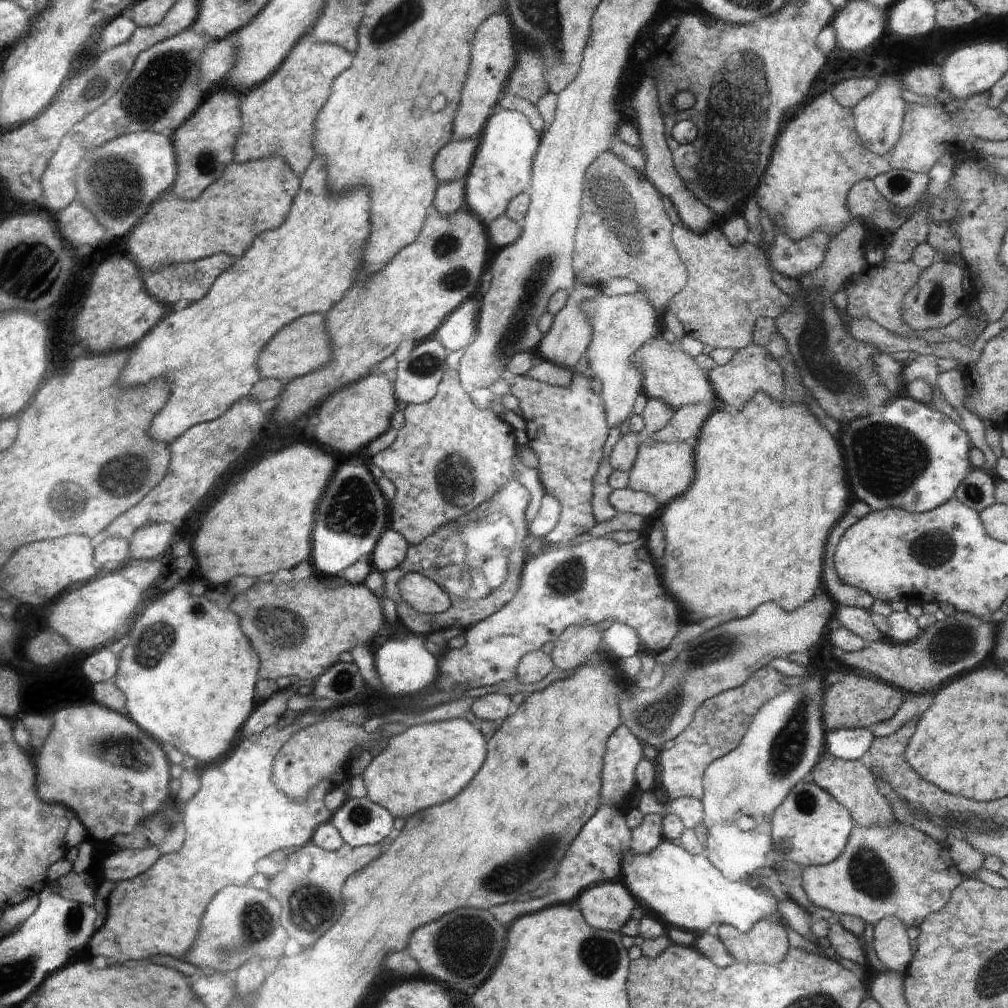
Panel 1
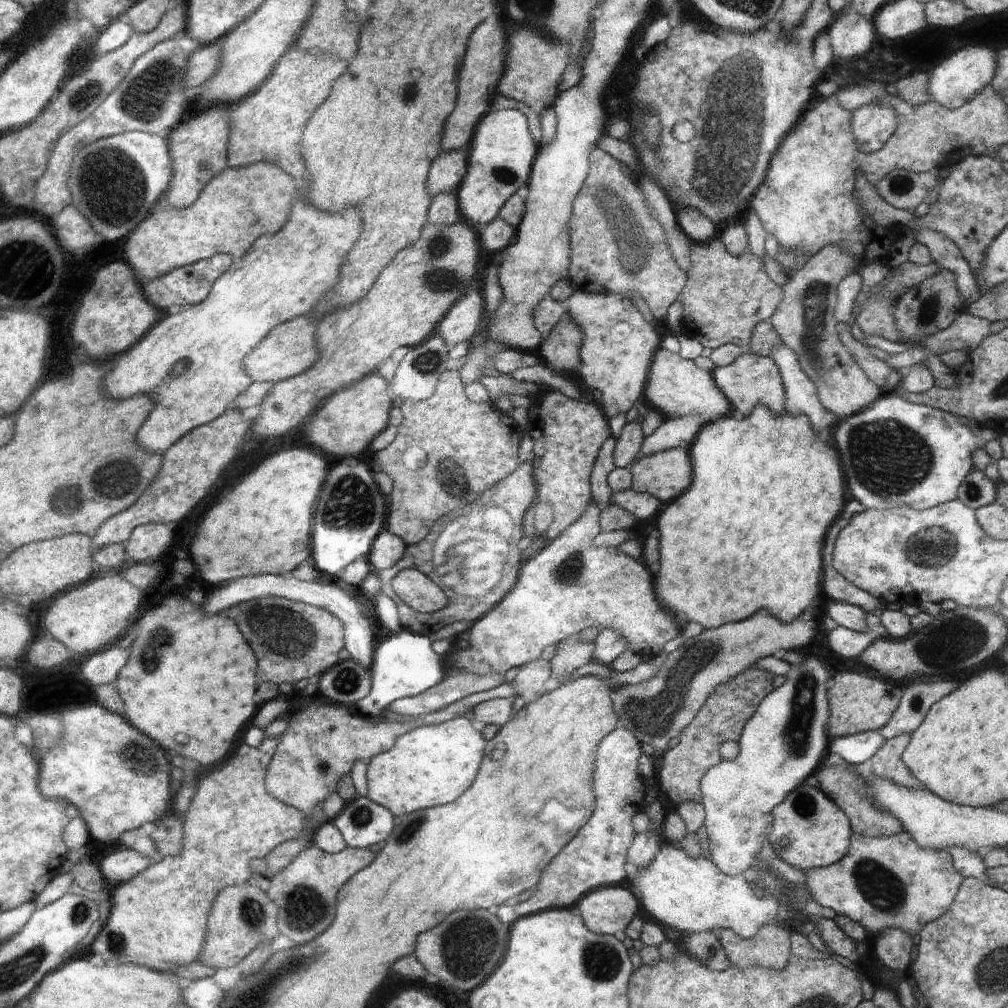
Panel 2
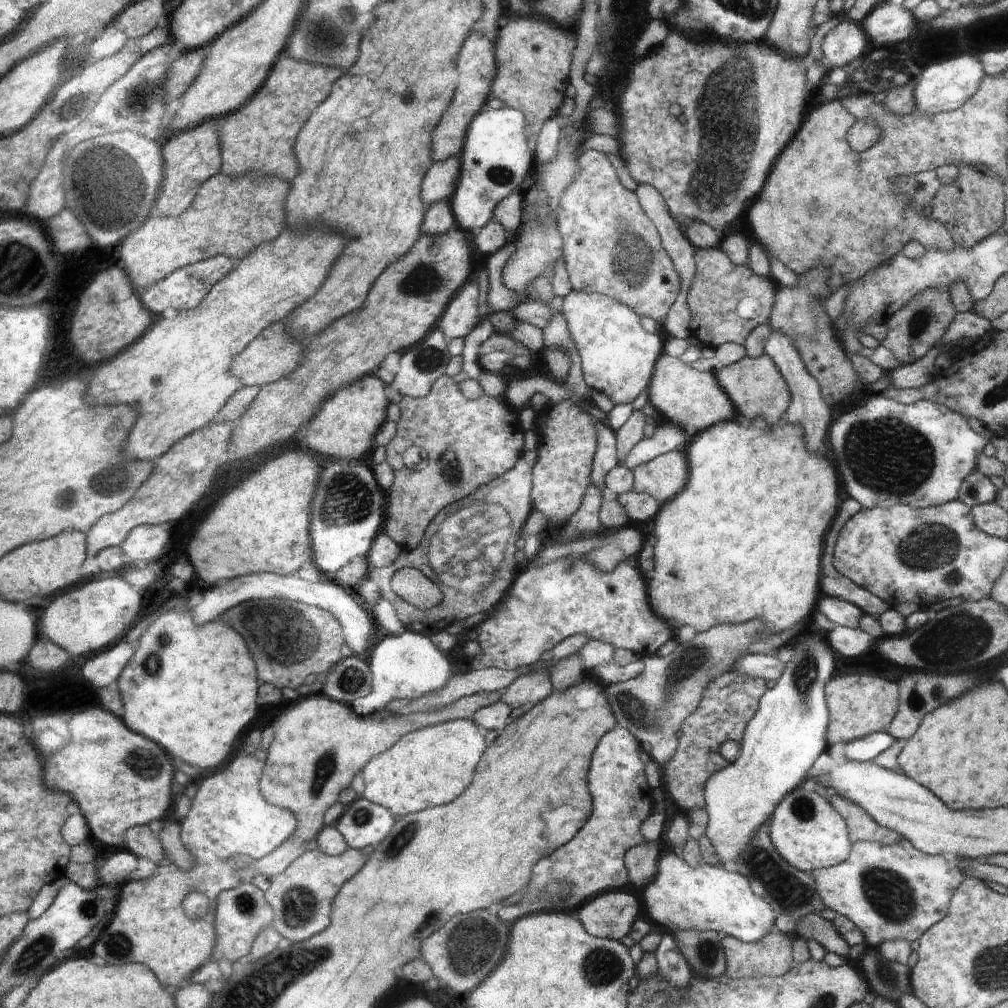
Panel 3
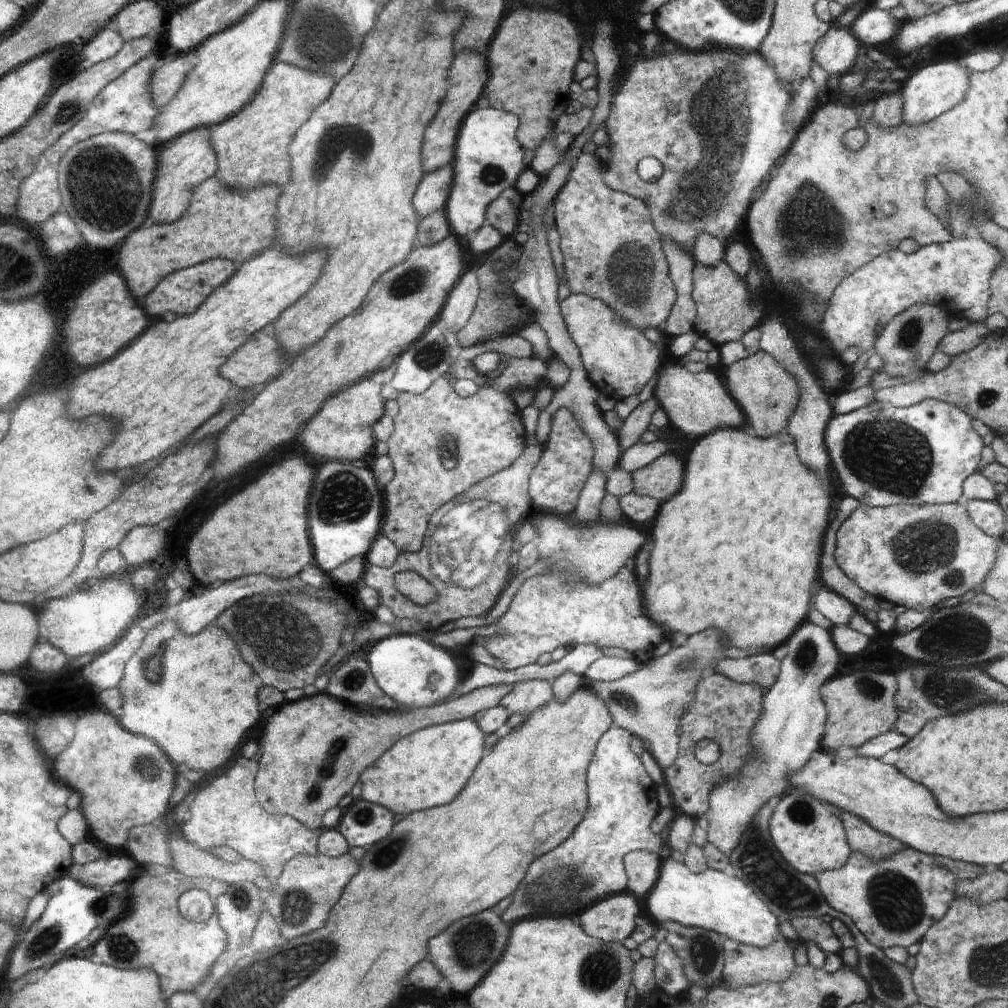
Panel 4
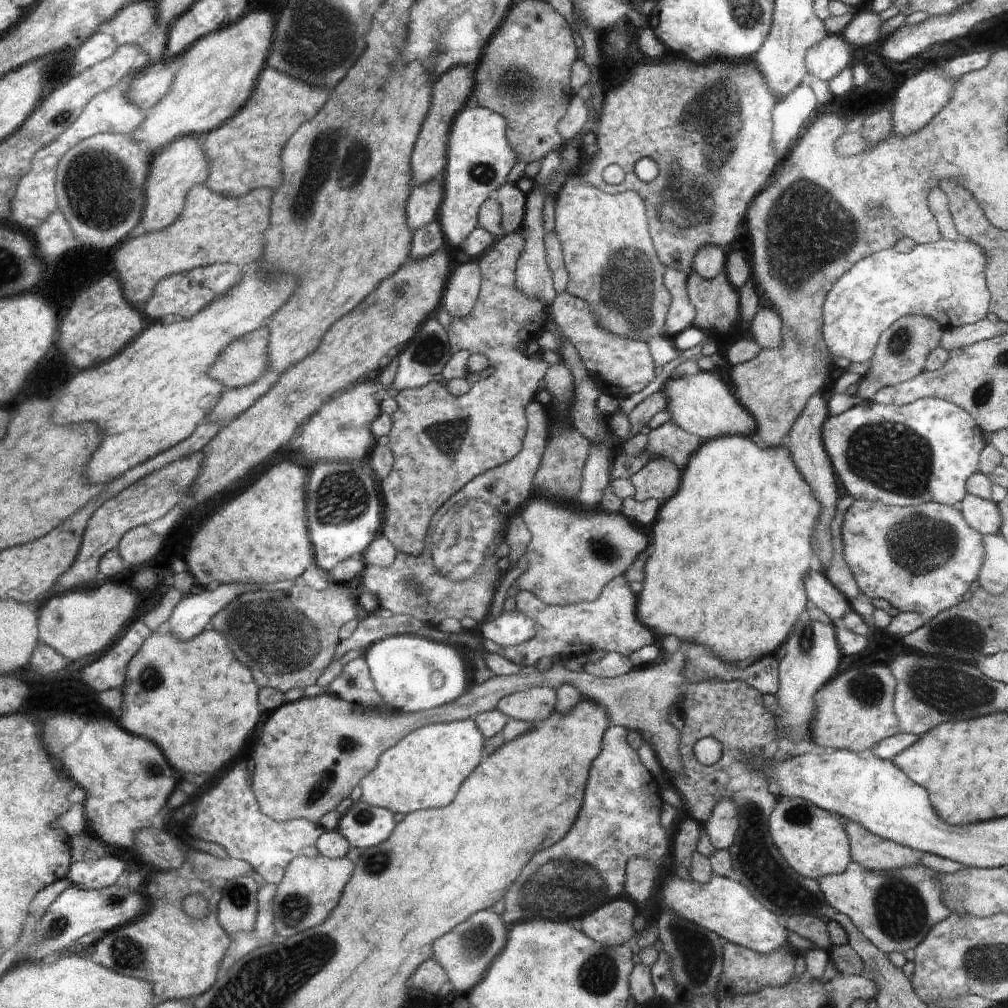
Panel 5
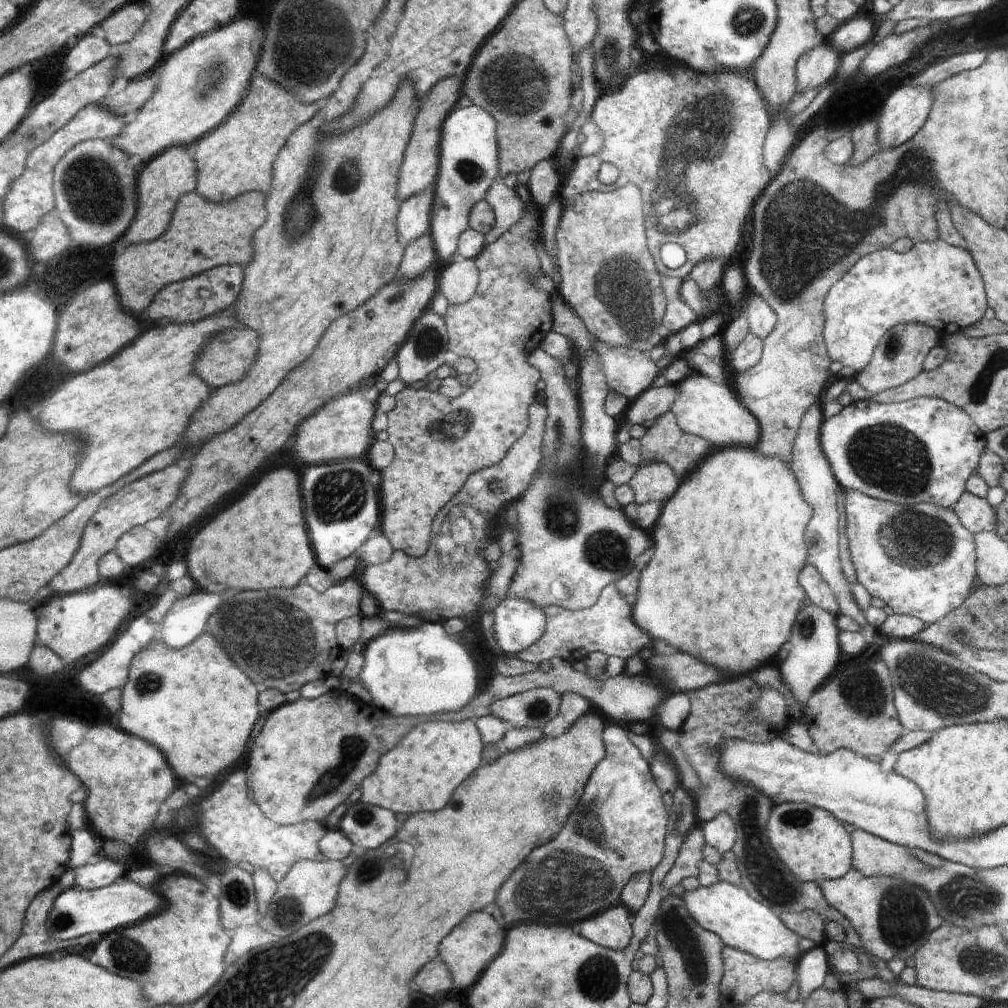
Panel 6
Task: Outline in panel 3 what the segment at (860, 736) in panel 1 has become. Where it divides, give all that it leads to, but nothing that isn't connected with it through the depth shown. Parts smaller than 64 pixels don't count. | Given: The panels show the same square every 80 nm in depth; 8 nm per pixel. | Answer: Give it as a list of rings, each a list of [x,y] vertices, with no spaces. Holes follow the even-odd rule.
[[[887,732],[870,733],[866,737],[844,743],[845,757],[848,760],[865,763],[876,758],[885,748],[888,748],[896,739]]]

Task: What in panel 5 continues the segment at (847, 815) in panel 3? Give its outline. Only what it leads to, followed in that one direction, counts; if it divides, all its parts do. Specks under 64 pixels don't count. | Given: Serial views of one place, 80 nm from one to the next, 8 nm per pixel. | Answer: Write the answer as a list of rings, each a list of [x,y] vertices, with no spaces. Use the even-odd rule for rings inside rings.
[[[848,822],[847,832],[851,836],[852,861],[868,870],[890,872],[920,866],[920,852],[910,847],[879,838],[856,822]]]

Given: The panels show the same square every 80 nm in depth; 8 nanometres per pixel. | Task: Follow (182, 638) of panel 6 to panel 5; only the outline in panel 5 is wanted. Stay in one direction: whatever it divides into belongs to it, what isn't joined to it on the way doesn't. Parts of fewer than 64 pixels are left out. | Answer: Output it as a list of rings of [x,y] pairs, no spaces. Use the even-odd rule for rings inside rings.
[[[224,584],[220,590],[214,592],[196,592],[184,596],[177,604],[169,625],[172,632],[176,632],[182,640],[192,640],[200,636],[204,630],[210,627],[213,618],[236,600],[238,594],[242,594],[248,586],[244,584]]]

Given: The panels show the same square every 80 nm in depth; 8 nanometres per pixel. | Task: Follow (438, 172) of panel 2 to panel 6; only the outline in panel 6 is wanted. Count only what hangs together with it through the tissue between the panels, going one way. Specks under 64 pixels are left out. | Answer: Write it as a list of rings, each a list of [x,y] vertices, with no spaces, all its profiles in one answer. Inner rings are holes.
[[[426,190],[401,202],[396,216],[396,234],[404,248],[429,232],[432,200],[434,191]]]

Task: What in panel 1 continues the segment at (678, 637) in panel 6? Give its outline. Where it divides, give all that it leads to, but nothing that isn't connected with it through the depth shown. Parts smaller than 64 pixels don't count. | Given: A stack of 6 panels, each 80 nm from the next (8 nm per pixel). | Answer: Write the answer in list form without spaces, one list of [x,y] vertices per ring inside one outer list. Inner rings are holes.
[[[759,390],[756,393],[756,398],[752,398],[752,402],[748,402],[748,406],[744,410],[740,410],[738,416],[730,416],[722,410],[712,414],[704,422],[704,426],[699,432],[698,444],[696,444],[696,486],[692,486],[692,490],[688,490],[688,494],[684,494],[684,498],[676,498],[676,502],[672,502],[672,506],[668,506],[666,512],[663,511],[658,515],[664,516],[664,530],[666,530],[666,540],[668,540],[666,554],[664,554],[664,558],[668,558],[664,564],[664,568],[666,568],[664,586],[668,586],[668,590],[680,602],[684,602],[688,608],[692,606],[692,610],[704,612],[708,616],[720,616],[724,620],[730,620],[736,616],[748,616],[760,604],[770,602],[770,600],[778,602],[784,610],[794,610],[794,608],[802,606],[806,600],[812,600],[816,594],[816,588],[820,586],[824,542],[830,534],[830,528],[848,510],[850,482],[846,480],[846,472],[842,466],[840,446],[830,436],[830,432],[820,424],[818,416],[808,408],[808,404],[802,404],[802,401],[790,400],[788,404],[786,402],[788,402],[787,399],[775,399],[771,394]]]

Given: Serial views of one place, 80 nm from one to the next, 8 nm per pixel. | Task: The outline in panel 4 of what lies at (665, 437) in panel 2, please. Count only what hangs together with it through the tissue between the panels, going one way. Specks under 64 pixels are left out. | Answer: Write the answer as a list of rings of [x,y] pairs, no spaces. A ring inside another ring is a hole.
[[[657,438],[649,443],[638,442],[621,453],[616,467],[632,474],[668,451],[670,451],[669,444],[664,439]]]

